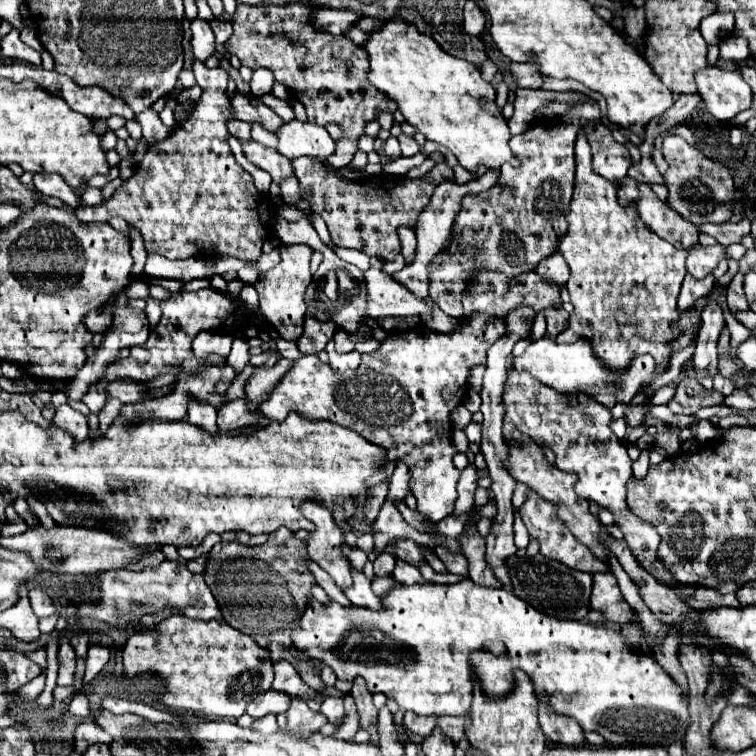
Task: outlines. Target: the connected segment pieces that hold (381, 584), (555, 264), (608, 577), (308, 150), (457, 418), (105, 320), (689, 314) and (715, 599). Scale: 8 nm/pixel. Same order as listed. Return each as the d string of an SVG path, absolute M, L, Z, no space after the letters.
M375 576L375 580L371 582L373 592L375 592L375 596L379 596L379 598L383 598L389 590L393 590L395 584L397 584L397 582L395 582L393 576Z
M555 252L555 254L551 254L549 258L541 260L535 270L539 270L539 272L543 274L543 278L553 280L553 282L557 282L557 284L561 284L561 286L563 286L563 284L567 282L567 278L569 278L567 262L565 262L565 258L563 258L559 252Z
M611 572L595 573L591 592L591 608L605 612L605 618L617 624L631 622L633 610L623 600L617 580Z
M291 120L275 134L279 138L277 150L289 160L307 156L315 162L327 162L327 158L335 152L335 140L329 136L329 132L311 122Z
M461 404L461 406L455 408L455 412L451 414L451 420L453 420L453 426L455 426L455 428L465 428L467 424L471 424L471 412Z
M99 308L99 310L93 310L85 316L85 326L91 330L91 332L105 332L109 326L111 326L111 314L105 310L105 308Z
M687 308L680 314L677 326L683 330L683 334L669 344L671 350L675 350L675 352L677 350L685 350L685 348L689 348L695 342L697 332L701 328L701 318L697 316L697 310L695 308Z
M695 586L695 594L691 598L685 598L685 602L695 610L719 608L719 606L733 606L733 608L741 606L735 594L719 594L719 590L707 588L707 586Z

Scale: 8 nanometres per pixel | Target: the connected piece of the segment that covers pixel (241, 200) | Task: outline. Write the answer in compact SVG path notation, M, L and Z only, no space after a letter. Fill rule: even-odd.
M193 58L193 74L203 94L195 106L195 112L179 124L167 140L151 144L145 158L135 166L135 174L123 182L115 194L101 202L99 206L83 206L75 210L81 222L109 222L111 218L123 218L137 232L141 232L147 254L161 254L165 258L189 258L201 254L235 256L241 260L257 260L261 256L261 246L271 238L271 224L275 222L275 208L271 208L269 196L261 194L249 172L245 172L231 148L229 148L229 128L227 122L233 120L233 108L225 96L227 72L223 68L205 68L201 60Z

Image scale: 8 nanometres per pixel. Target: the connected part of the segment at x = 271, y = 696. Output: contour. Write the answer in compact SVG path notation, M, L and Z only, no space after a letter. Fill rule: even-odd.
M267 690L259 696L255 696L255 700L249 702L247 712L251 718L261 718L265 714L279 714L285 712L291 704L291 696L287 696L285 692L277 692L277 690Z

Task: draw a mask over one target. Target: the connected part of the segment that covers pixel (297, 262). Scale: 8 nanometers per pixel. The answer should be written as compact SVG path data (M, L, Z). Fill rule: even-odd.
M283 246L280 250L281 261L275 268L265 272L255 284L259 296L259 310L267 318L267 322L283 334L283 338L299 338L303 332L303 314L307 310L305 304L305 290L311 284L309 272L309 258L313 250L309 246Z

